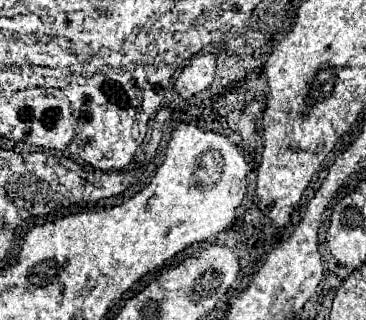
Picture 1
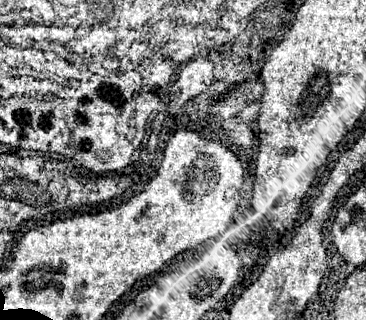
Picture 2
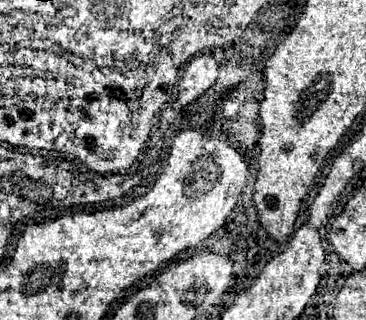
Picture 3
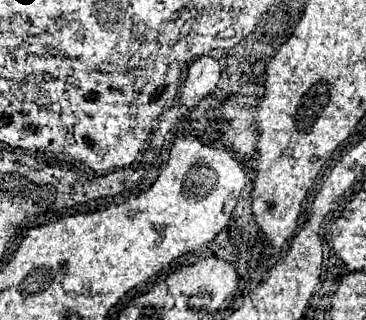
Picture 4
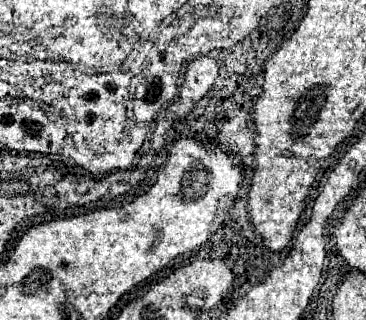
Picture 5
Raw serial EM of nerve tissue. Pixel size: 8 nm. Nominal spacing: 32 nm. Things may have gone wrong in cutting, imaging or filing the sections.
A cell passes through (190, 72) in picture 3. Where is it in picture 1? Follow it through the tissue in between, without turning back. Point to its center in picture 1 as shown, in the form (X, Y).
(200, 75)

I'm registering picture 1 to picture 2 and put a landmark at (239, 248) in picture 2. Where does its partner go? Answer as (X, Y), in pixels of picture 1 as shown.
(236, 251)

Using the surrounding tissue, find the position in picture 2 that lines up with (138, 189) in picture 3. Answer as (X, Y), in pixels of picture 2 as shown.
(133, 189)

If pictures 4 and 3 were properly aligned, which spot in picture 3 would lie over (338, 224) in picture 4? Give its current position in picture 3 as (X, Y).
(341, 224)

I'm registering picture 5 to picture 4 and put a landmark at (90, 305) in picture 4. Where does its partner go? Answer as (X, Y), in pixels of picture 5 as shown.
(90, 304)

